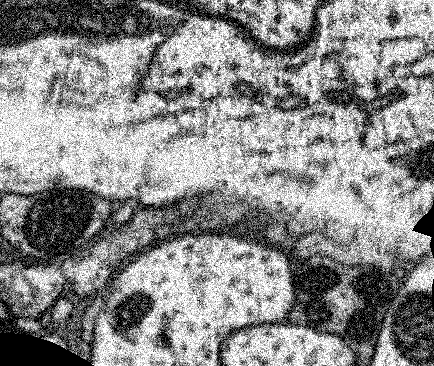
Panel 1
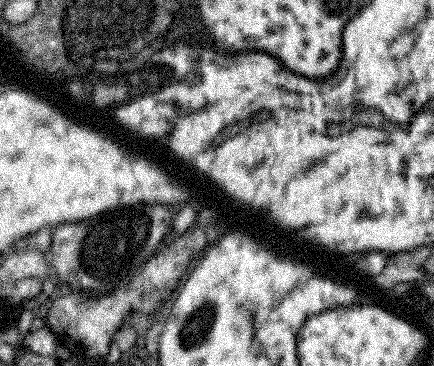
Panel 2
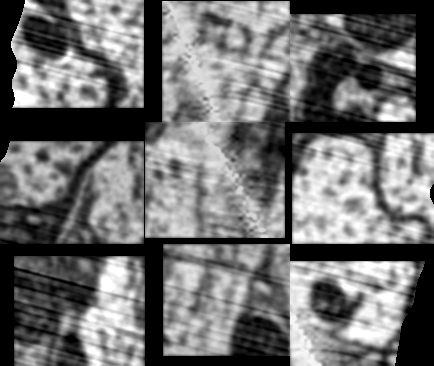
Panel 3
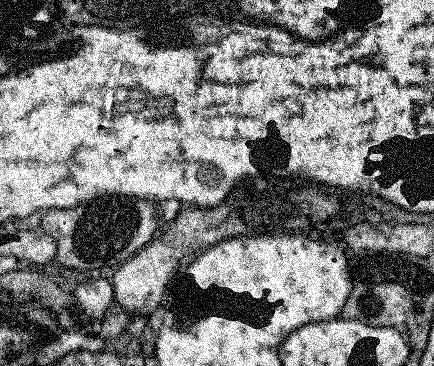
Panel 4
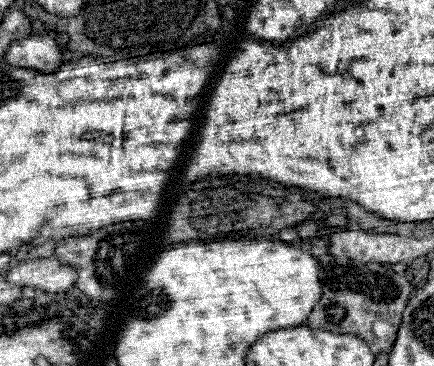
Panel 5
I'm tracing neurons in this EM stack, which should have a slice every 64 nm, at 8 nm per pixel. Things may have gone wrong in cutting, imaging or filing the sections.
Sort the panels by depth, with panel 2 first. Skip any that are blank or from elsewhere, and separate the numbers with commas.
2, 1, 3, 4, 5

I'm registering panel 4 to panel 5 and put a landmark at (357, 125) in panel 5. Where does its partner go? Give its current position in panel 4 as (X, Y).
(390, 117)

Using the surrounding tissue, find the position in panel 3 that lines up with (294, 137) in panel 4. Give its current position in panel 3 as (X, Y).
(196, 149)

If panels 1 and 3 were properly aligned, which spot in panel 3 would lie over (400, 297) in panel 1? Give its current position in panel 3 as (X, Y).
(346, 38)

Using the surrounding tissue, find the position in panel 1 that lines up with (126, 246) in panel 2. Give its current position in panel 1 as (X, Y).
(64, 228)

